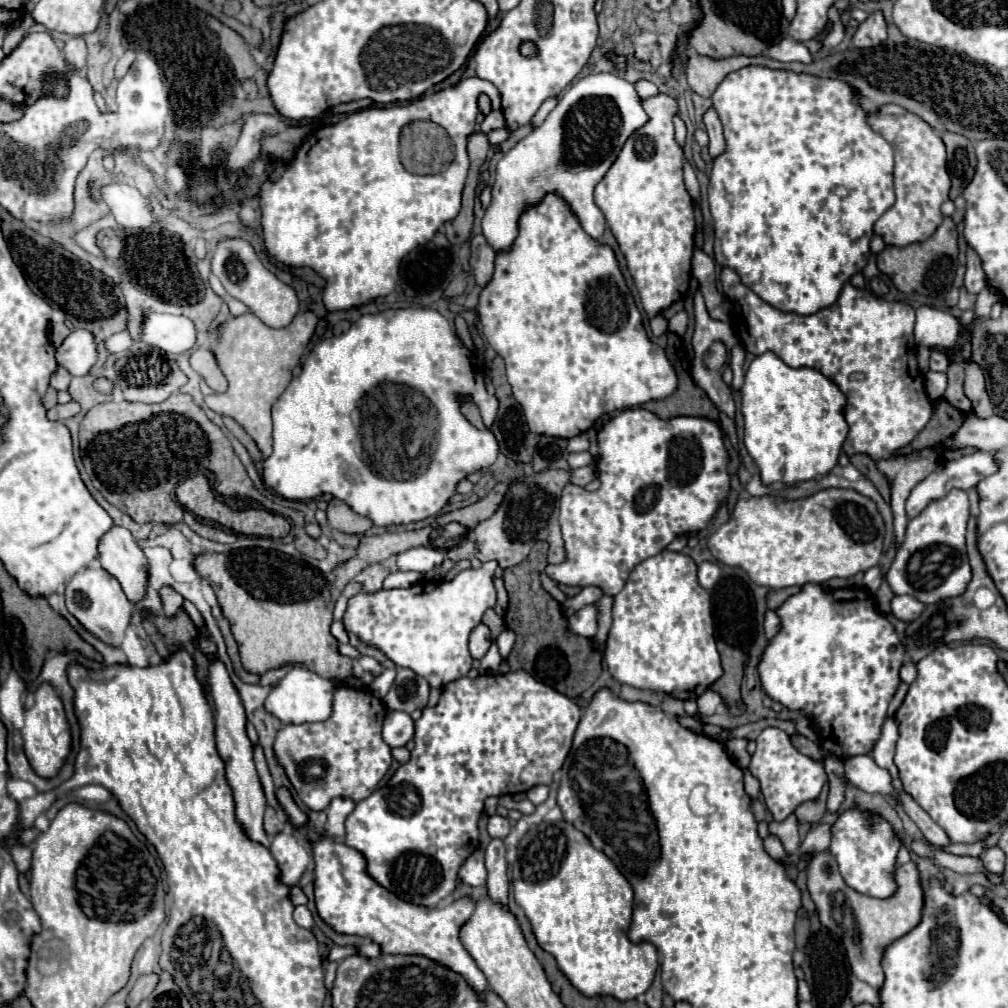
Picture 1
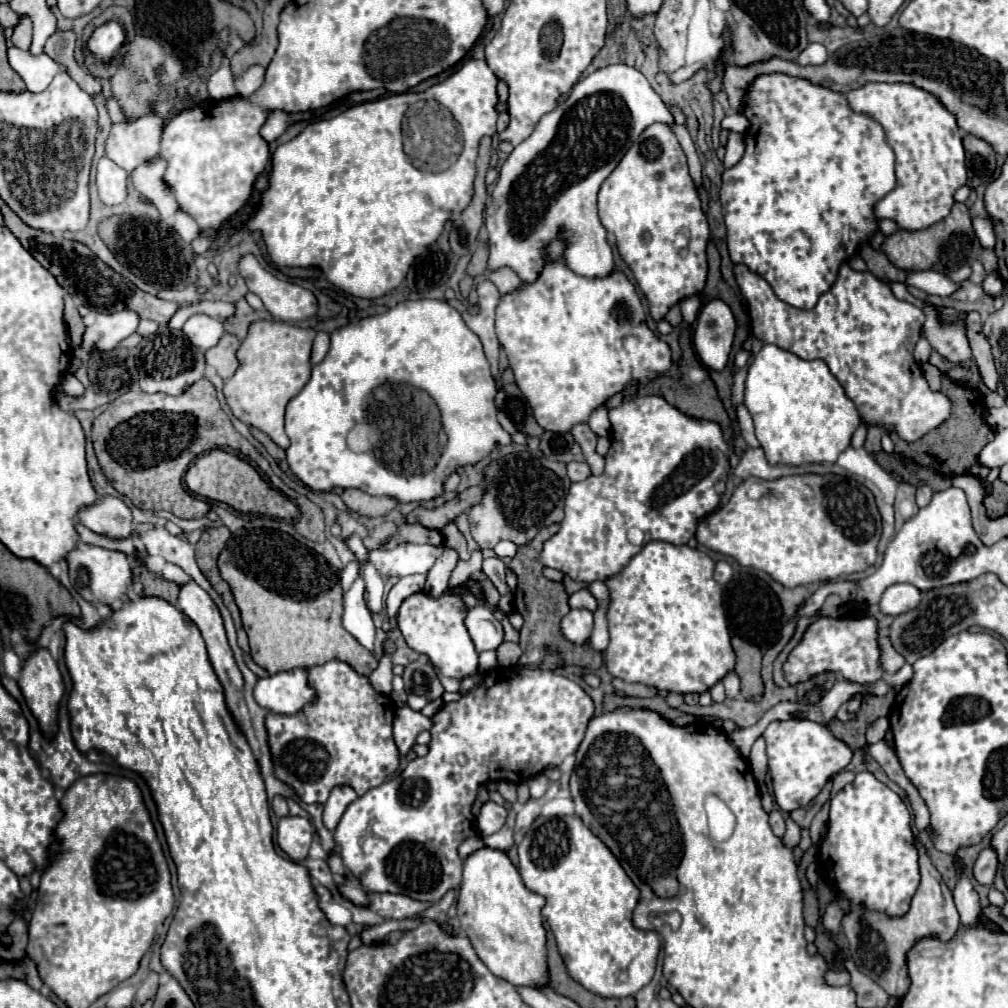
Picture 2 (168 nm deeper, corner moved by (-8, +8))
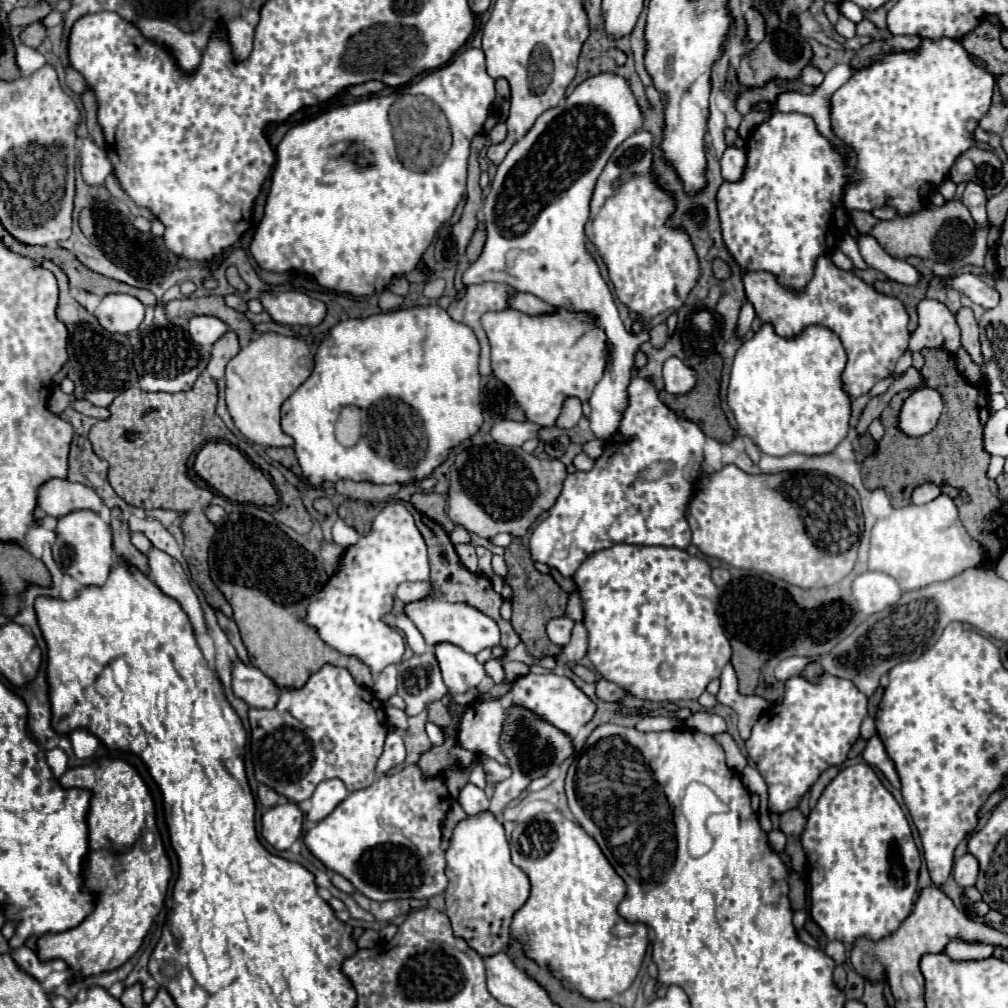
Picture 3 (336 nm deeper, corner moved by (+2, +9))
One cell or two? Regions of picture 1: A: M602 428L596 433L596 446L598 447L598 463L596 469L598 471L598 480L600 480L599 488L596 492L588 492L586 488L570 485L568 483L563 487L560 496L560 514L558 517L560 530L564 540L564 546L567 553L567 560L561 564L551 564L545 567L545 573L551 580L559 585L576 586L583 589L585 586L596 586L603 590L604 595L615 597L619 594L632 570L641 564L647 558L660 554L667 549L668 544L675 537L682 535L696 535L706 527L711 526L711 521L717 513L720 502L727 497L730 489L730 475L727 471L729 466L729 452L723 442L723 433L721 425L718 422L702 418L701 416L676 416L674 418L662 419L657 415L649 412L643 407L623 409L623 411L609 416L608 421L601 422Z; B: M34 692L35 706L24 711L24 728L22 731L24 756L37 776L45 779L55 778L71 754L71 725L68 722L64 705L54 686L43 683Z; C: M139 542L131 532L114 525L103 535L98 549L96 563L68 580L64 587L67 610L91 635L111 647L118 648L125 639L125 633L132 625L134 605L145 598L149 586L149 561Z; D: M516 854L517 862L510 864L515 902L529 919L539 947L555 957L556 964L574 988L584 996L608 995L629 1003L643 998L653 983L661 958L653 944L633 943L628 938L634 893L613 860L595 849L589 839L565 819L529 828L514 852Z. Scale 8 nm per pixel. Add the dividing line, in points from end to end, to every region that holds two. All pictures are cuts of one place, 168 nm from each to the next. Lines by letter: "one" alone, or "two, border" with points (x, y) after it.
A: one
B: one
C: two, border (96, 563), (118, 582), (126, 597), (134, 604)
D: one

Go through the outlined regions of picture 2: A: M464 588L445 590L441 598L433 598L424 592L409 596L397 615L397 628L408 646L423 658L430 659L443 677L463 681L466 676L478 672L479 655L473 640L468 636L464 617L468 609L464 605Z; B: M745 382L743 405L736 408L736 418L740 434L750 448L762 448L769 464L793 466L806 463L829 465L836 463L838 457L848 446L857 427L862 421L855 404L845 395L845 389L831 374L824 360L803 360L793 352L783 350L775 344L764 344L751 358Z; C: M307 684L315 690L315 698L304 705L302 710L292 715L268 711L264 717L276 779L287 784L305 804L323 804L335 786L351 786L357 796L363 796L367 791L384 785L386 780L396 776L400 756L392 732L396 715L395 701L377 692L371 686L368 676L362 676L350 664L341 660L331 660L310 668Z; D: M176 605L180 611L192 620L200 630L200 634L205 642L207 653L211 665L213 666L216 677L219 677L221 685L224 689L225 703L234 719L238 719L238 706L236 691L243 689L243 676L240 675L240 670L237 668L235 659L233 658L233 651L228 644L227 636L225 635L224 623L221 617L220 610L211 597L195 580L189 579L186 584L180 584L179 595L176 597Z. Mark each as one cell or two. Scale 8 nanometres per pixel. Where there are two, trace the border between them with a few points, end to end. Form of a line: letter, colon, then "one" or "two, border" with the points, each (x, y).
A: one
B: two, border (744, 404), (751, 416), (753, 431), (760, 446)
C: one
D: one

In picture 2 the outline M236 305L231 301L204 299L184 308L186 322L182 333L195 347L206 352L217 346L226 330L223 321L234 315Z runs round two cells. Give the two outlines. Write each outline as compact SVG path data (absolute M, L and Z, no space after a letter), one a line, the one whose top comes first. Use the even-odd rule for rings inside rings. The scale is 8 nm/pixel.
M204 299L200 302L192 303L184 308L183 314L186 317L186 321L193 314L207 314L212 318L217 318L217 320L224 321L226 318L231 317L236 312L236 305L231 301L214 301Z
M200 313L189 317L182 327L183 335L204 352L217 346L226 333L223 321Z

